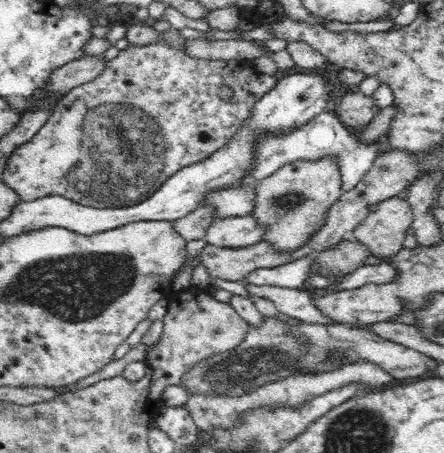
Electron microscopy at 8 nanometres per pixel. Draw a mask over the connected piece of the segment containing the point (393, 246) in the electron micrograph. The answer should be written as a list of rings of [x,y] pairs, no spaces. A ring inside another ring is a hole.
[[[392,197],[379,203],[376,211],[370,211],[352,234],[358,243],[366,246],[368,255],[376,257],[379,263],[390,262],[404,248],[404,239],[411,231],[413,216],[406,199]]]

